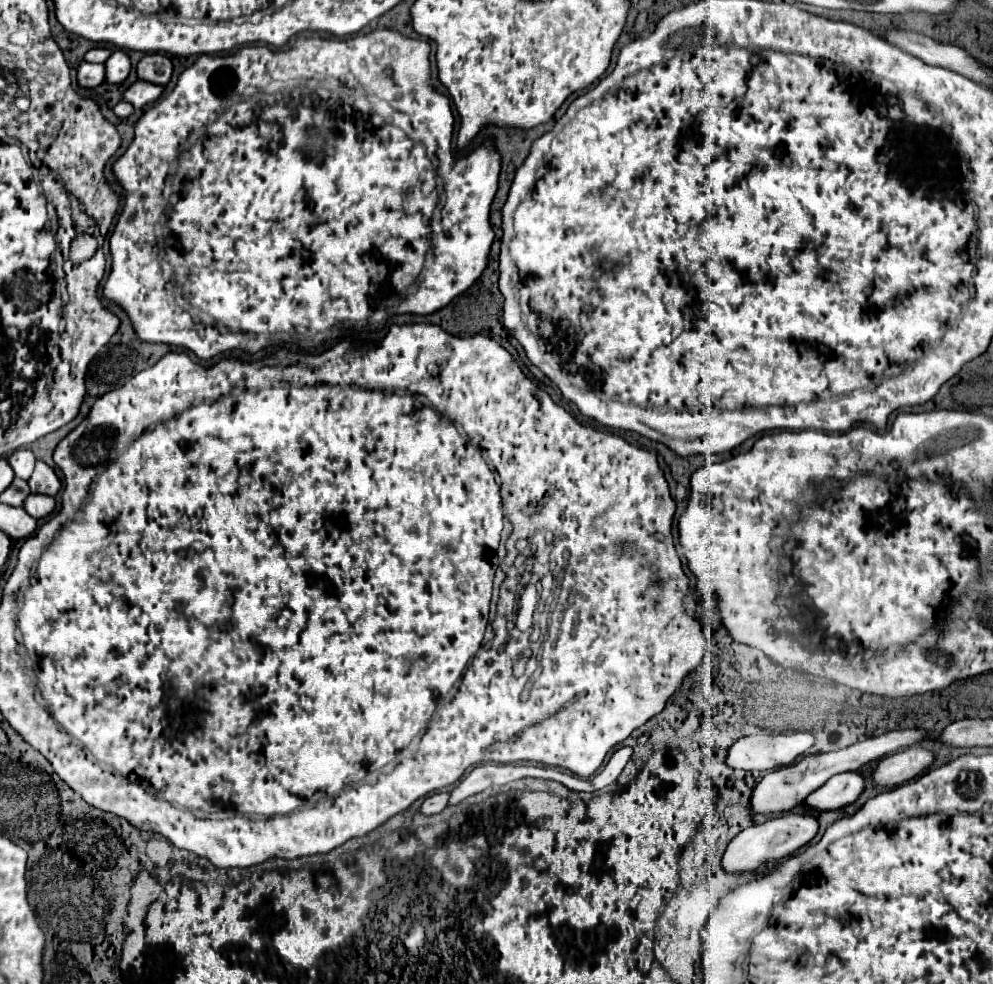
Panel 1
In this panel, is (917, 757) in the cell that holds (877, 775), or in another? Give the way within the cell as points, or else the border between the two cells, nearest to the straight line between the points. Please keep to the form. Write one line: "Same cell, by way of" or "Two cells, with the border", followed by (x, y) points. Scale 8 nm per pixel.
Same cell, by way of (898, 769)

